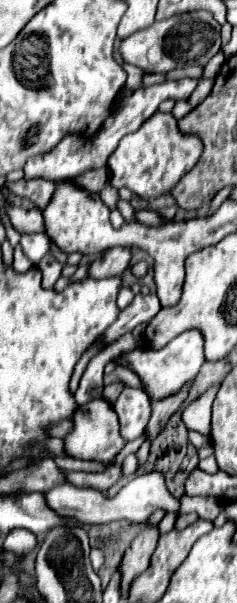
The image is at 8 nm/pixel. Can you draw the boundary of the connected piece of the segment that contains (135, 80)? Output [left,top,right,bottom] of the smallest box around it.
[123,63,144,92]

